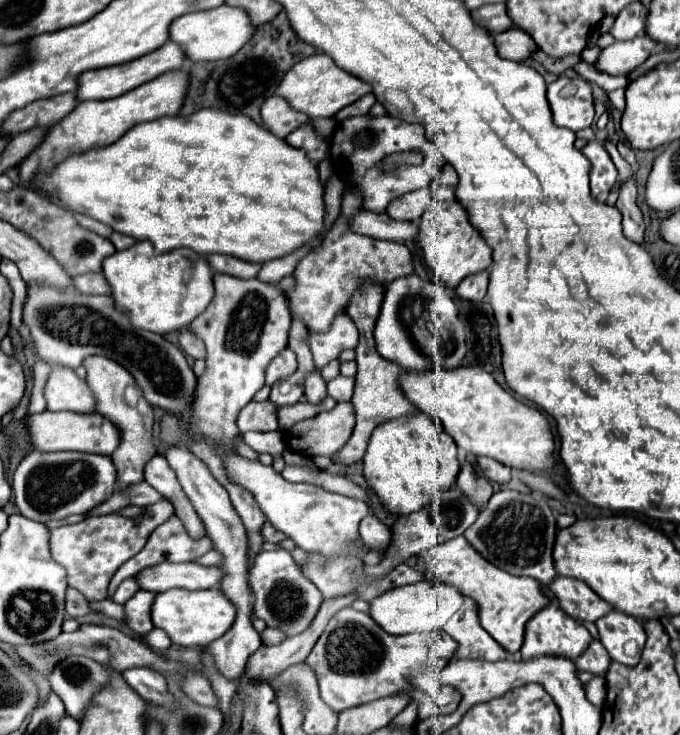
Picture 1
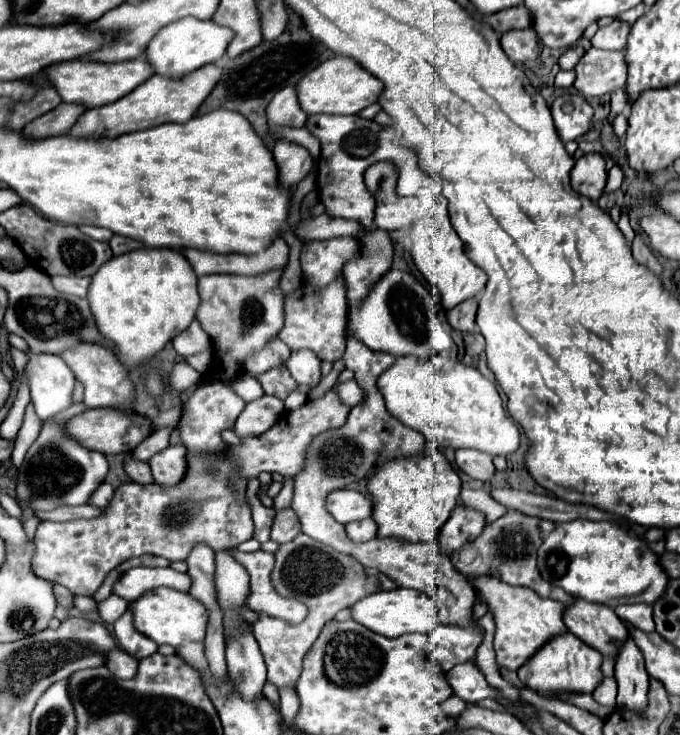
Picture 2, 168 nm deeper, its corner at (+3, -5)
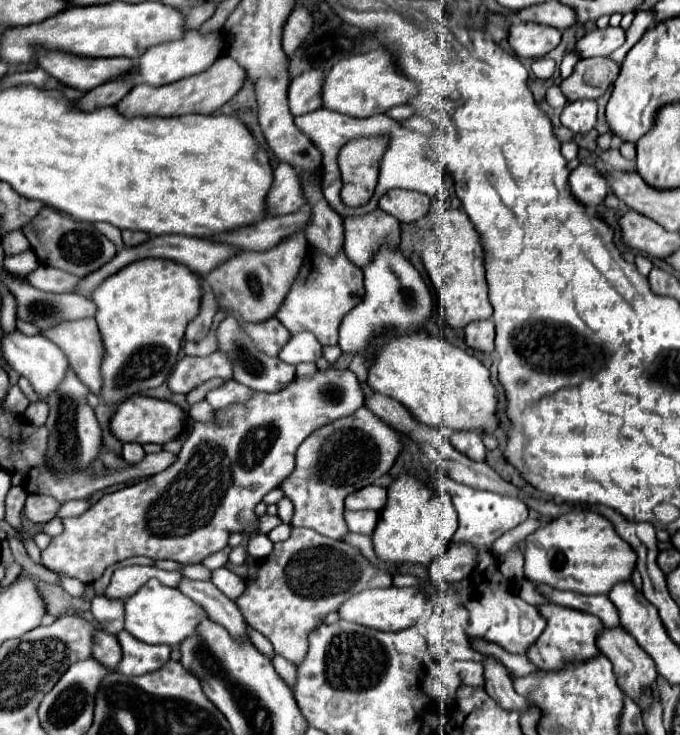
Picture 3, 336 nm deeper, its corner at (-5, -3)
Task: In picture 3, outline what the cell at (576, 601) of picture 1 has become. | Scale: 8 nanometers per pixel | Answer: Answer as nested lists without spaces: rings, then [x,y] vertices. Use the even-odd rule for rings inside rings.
[[[605,628],[603,636],[599,636],[599,650],[613,664],[613,672],[617,676],[617,686],[623,690],[623,694],[627,694],[639,706],[639,710],[649,710],[653,698],[649,694],[645,694],[645,690],[655,686],[655,680],[657,680],[655,662],[651,660],[651,656],[643,648],[639,648],[639,644],[635,644],[631,634],[625,632],[623,628],[613,628],[613,630]]]

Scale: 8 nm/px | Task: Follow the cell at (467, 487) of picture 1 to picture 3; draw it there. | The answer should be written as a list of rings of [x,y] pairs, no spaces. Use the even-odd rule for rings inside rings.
[[[451,544],[447,552],[433,560],[429,566],[431,582],[439,588],[447,588],[453,582],[463,582],[475,566],[475,552],[467,544]]]

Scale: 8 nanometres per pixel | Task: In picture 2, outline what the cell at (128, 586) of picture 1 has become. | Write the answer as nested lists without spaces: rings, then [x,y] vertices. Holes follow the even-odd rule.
[[[111,594],[111,598],[109,600],[105,600],[103,604],[99,602],[99,616],[105,620],[105,622],[109,622],[109,624],[113,624],[127,608],[129,608],[129,602],[127,600],[123,600],[121,596],[117,596],[117,594]]]

